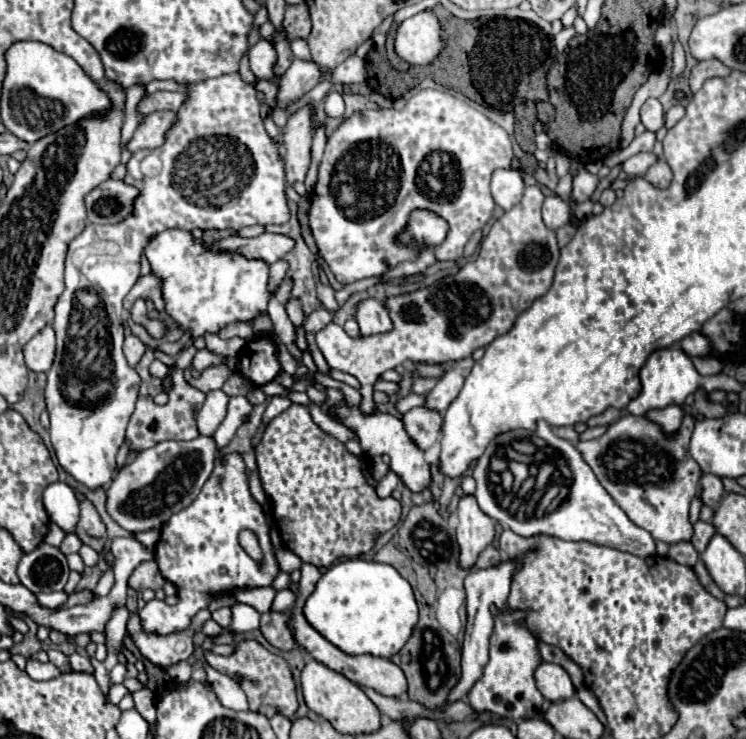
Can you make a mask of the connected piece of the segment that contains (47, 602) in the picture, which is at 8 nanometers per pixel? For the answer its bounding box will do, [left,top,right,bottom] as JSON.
[36,592,68,608]

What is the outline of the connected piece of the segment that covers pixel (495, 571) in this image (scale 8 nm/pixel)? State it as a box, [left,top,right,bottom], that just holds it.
[448,556,518,702]

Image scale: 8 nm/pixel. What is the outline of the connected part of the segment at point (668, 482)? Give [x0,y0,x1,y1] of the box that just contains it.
[576,414,702,544]

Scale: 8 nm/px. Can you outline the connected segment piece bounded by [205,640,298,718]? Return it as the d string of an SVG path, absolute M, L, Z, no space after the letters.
M242 640L236 646L236 654L232 654L232 656L220 656L207 651L205 658L210 666L214 666L216 670L220 670L220 672L224 672L228 676L232 676L232 674L244 676L244 680L240 682L240 686L244 688L244 692L248 696L250 710L262 712L268 718L274 716L276 712L280 712L280 714L284 714L288 718L294 716L294 712L298 708L296 686L294 686L292 672L290 672L290 668L288 668L288 664L286 664L284 658L268 652L266 648L262 648L254 640Z

